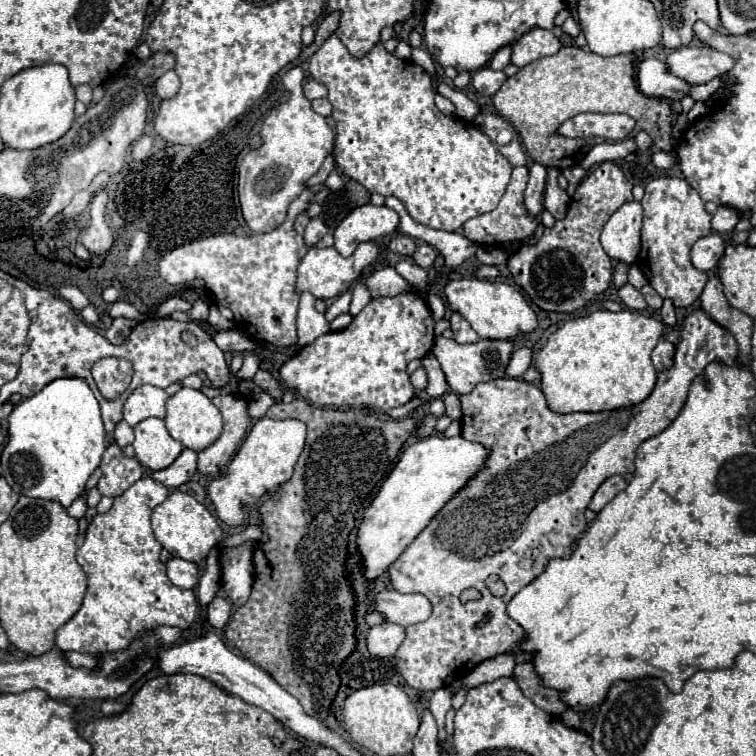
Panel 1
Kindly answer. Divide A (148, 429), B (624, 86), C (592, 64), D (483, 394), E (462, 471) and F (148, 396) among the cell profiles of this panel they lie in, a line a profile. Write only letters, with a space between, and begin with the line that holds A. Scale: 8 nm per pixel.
A
B C
D
E
F

